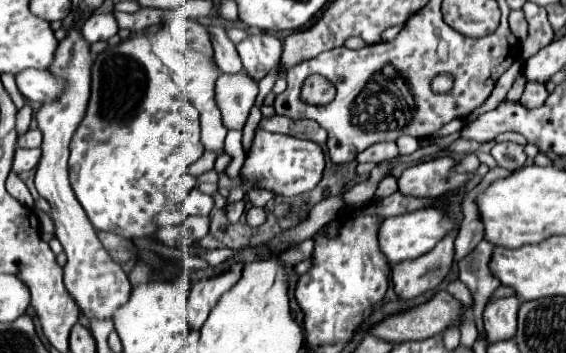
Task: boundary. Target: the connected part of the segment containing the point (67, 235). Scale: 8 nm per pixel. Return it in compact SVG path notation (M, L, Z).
M77 25L69 31L67 39L59 43L55 61L49 67L55 73L61 73L63 77L69 77L69 93L57 105L41 105L37 111L37 123L39 131L43 133L43 157L39 161L37 173L35 173L35 187L43 199L49 201L51 205L51 219L55 225L55 237L61 241L65 255L67 255L67 265L65 265L65 287L69 295L75 299L79 305L81 313L93 319L113 319L115 311L129 301L131 295L131 283L127 279L127 273L117 265L107 249L101 245L97 239L97 233L87 219L81 203L77 201L75 193L71 191L69 185L69 173L67 173L67 159L69 159L69 141L81 123L85 109L87 109L87 99L89 99L89 83L91 83L91 55L89 55L89 43L77 33Z

